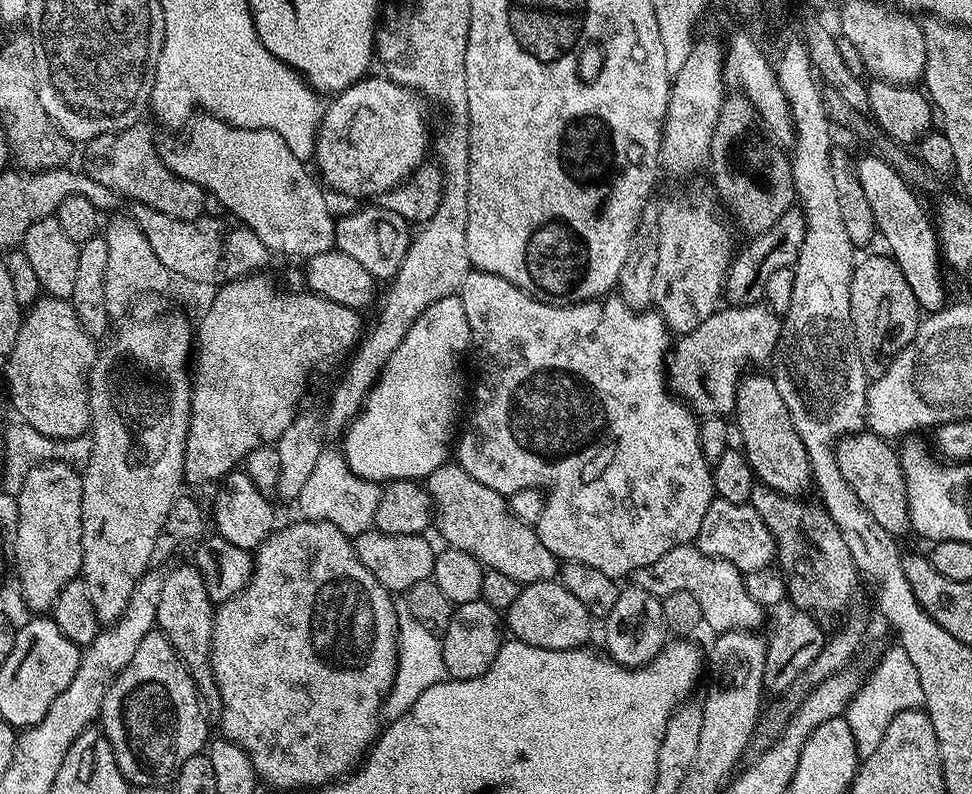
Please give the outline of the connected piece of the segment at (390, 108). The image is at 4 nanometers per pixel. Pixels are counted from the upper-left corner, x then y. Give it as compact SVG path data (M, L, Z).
M369 74L364 79L354 82L346 90L335 93L327 101L324 109L324 117L320 120L320 128L316 132L316 154L314 157L314 165L316 164L315 171L318 173L319 179L322 181L325 189L331 190L333 188L336 192L341 192L344 196L376 196L376 198L383 197L384 193L396 188L403 184L421 164L425 163L427 154L430 152L430 136L428 140L428 108L423 96L419 92L412 92L409 88L404 88L401 84L394 83L383 74Z

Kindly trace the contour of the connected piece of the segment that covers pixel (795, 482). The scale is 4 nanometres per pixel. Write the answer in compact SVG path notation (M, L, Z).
M745 375L741 379L736 386L734 421L742 430L743 454L763 487L793 498L803 497L803 492L813 487L808 451L802 446L802 438L798 438L798 430L794 430L790 410L786 410L786 402L782 402L782 394L778 394L771 375Z

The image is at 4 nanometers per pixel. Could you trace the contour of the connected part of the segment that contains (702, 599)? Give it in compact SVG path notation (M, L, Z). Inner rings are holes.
M683 544L662 554L658 562L650 562L650 566L639 568L634 574L634 584L661 598L678 594L678 590L694 594L694 598L698 598L698 606L702 606L704 624L712 627L713 633L751 632L760 628L758 626L764 620L766 608L750 598L744 577L745 573L737 570L730 562L702 554L692 544Z

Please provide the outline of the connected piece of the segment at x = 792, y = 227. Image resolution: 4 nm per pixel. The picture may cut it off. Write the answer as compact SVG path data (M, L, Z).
M789 210L770 226L770 230L751 237L744 249L735 253L734 259L728 265L728 275L724 277L723 299L729 305L741 308L747 304L758 304L763 301L766 282L774 270L792 268L798 254L802 250L804 237L804 214L799 210Z

